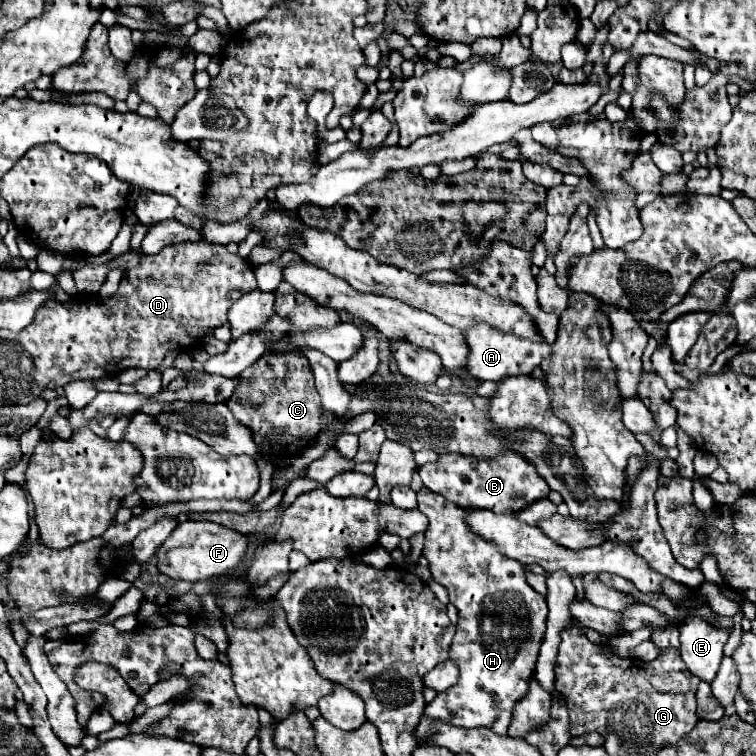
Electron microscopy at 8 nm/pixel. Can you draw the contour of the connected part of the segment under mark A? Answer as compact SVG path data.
M475 325L465 331L467 345L469 345L469 373L479 381L501 381L503 377L517 377L517 375L531 375L535 367L541 365L543 359L551 357L551 345L543 341L521 341L513 335L503 335L499 331L489 329L487 325Z

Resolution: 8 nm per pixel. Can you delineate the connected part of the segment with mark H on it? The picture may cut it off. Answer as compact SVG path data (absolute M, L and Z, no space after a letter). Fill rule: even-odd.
M423 487L417 493L417 509L427 515L429 527L425 531L425 547L423 555L429 561L429 569L433 579L449 591L449 601L459 609L457 633L451 643L449 659L459 667L459 681L425 707L425 715L431 719L441 719L459 727L489 727L497 735L507 735L507 729L513 721L513 707L527 695L537 653L545 635L545 619L547 619L547 599L537 593L525 579L525 567L519 561L511 561L511 557L503 557L491 541L483 541L477 533L471 533L463 513L465 509L439 497L439 493L431 493L431 489Z

